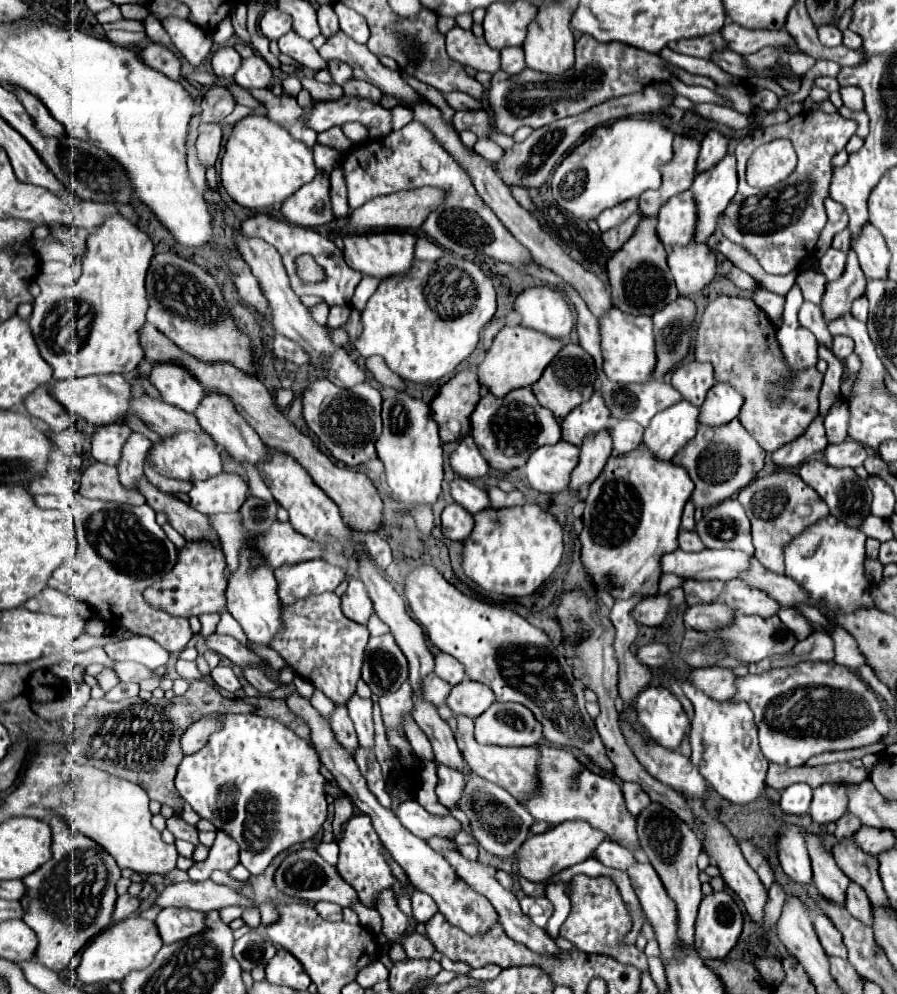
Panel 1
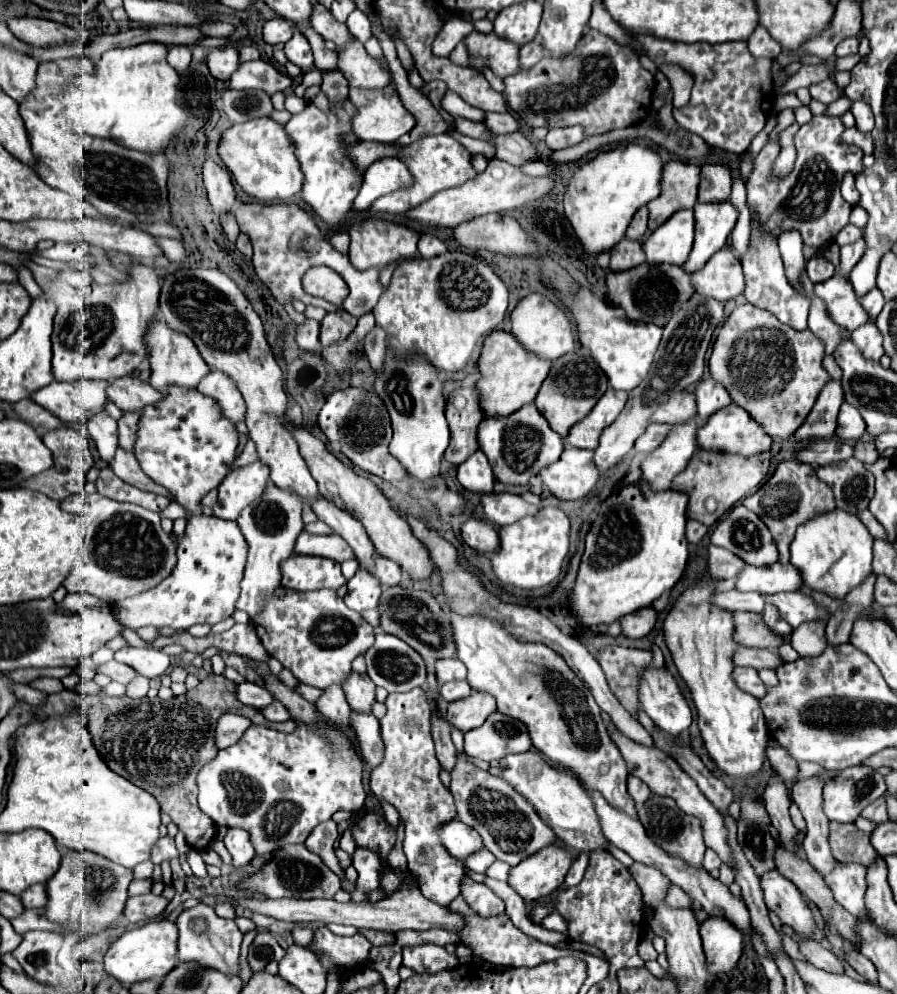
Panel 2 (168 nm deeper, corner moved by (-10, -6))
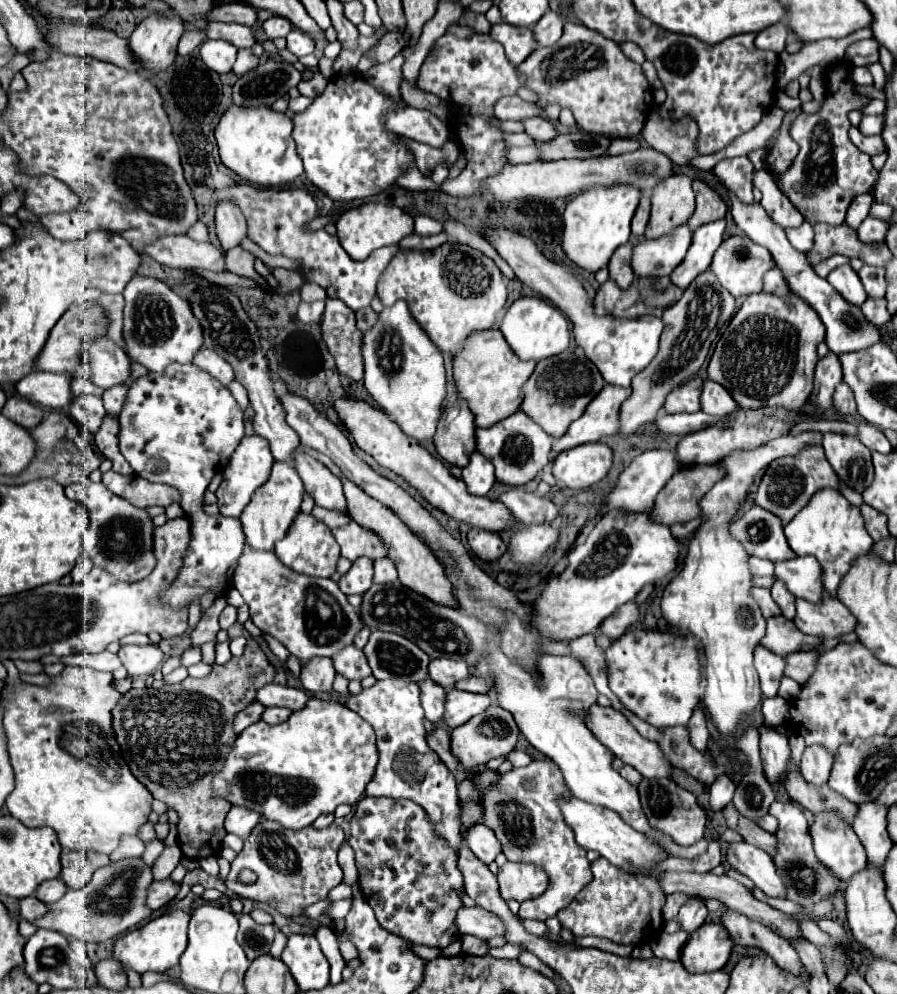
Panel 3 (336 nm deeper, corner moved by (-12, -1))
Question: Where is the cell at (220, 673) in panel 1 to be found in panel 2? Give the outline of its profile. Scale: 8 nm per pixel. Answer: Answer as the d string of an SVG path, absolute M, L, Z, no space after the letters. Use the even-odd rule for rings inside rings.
M253 682L239 684L237 686L237 698L247 706L255 706L257 710L267 708L269 704L273 704L277 700L273 694L269 694L269 690L265 686L259 686Z

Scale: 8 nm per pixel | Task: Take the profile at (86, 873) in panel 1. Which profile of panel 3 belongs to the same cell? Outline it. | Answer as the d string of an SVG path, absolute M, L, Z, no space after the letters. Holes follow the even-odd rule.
M62 847L63 851L61 853L61 865L63 865L63 869L61 869L61 879L63 879L63 883L69 887L69 889L81 889L83 885L87 885L87 881L91 881L91 877L93 877L93 873L97 871L97 869L101 869L103 865L111 865L111 859L107 857L107 855L101 855L101 853L95 853L95 851L87 851L87 853L81 853L81 851L75 851L75 849L65 849Z

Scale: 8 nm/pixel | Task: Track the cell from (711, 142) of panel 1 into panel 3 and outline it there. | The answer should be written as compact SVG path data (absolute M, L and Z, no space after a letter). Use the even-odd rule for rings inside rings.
M695 179L693 181L693 189L697 193L697 207L695 207L693 215L687 219L691 231L695 231L703 223L709 223L709 221L725 217L727 205L711 185L707 185L703 179Z

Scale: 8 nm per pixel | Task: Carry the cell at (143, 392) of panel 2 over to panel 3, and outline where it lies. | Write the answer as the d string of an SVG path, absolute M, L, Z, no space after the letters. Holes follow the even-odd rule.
M97 339L89 345L87 369L91 371L91 381L97 387L111 389L115 385L131 385L131 361L123 349L119 349L111 339Z

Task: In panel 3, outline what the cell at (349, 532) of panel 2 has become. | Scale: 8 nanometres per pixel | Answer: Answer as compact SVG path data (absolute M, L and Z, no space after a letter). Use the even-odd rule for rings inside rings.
M301 449L293 455L293 467L305 483L307 493L313 497L315 505L325 507L329 511L347 513L347 501L343 495L343 487L339 477L335 477L321 461L305 455Z

